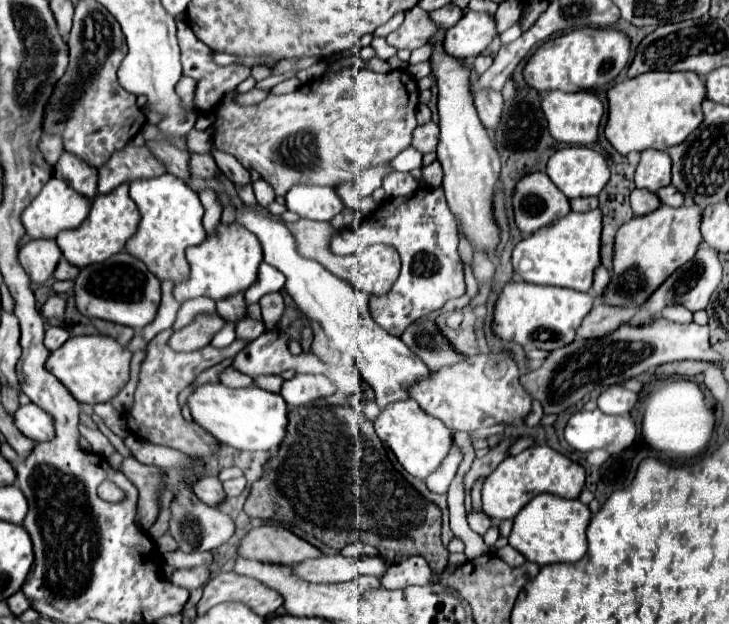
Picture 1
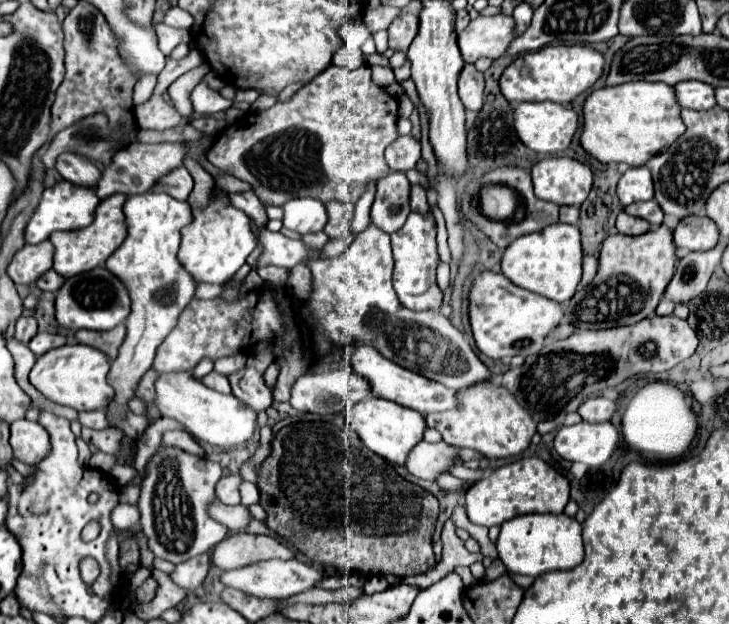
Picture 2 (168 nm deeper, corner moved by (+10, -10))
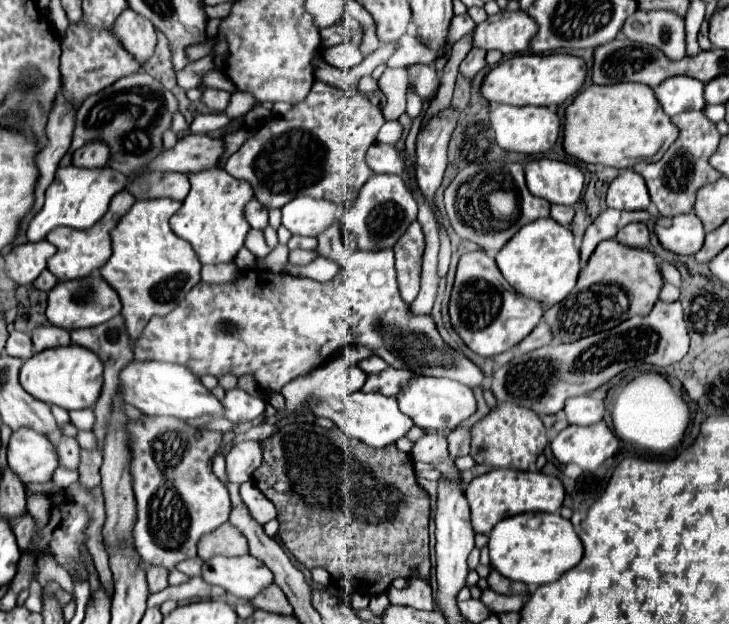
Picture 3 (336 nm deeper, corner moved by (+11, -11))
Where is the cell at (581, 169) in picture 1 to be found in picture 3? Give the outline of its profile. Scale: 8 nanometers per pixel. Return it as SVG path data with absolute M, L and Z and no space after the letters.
M538 159L526 165L526 183L532 195L556 205L574 205L584 189L584 175L576 165Z

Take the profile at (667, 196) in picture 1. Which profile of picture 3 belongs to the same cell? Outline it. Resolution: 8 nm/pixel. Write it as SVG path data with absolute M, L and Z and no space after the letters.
M606 209L586 231L584 241L582 241L582 249L580 249L580 259L582 265L588 263L588 257L592 255L592 251L596 249L596 245L600 241L606 239L614 239L616 231L620 227L624 227L626 223L634 223L634 221L648 221L652 215L648 211L616 211L616 209Z

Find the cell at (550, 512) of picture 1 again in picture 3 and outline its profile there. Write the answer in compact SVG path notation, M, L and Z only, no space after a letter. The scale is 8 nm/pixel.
M520 513L502 519L488 537L490 563L508 579L522 581L530 587L556 581L562 573L576 567L582 559L582 541L572 523L558 513Z

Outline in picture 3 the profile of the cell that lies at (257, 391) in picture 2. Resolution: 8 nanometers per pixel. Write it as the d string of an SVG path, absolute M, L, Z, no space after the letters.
M240 387L226 391L226 397L222 399L222 403L226 407L226 419L234 423L252 421L266 411L266 401L262 397L254 397Z

